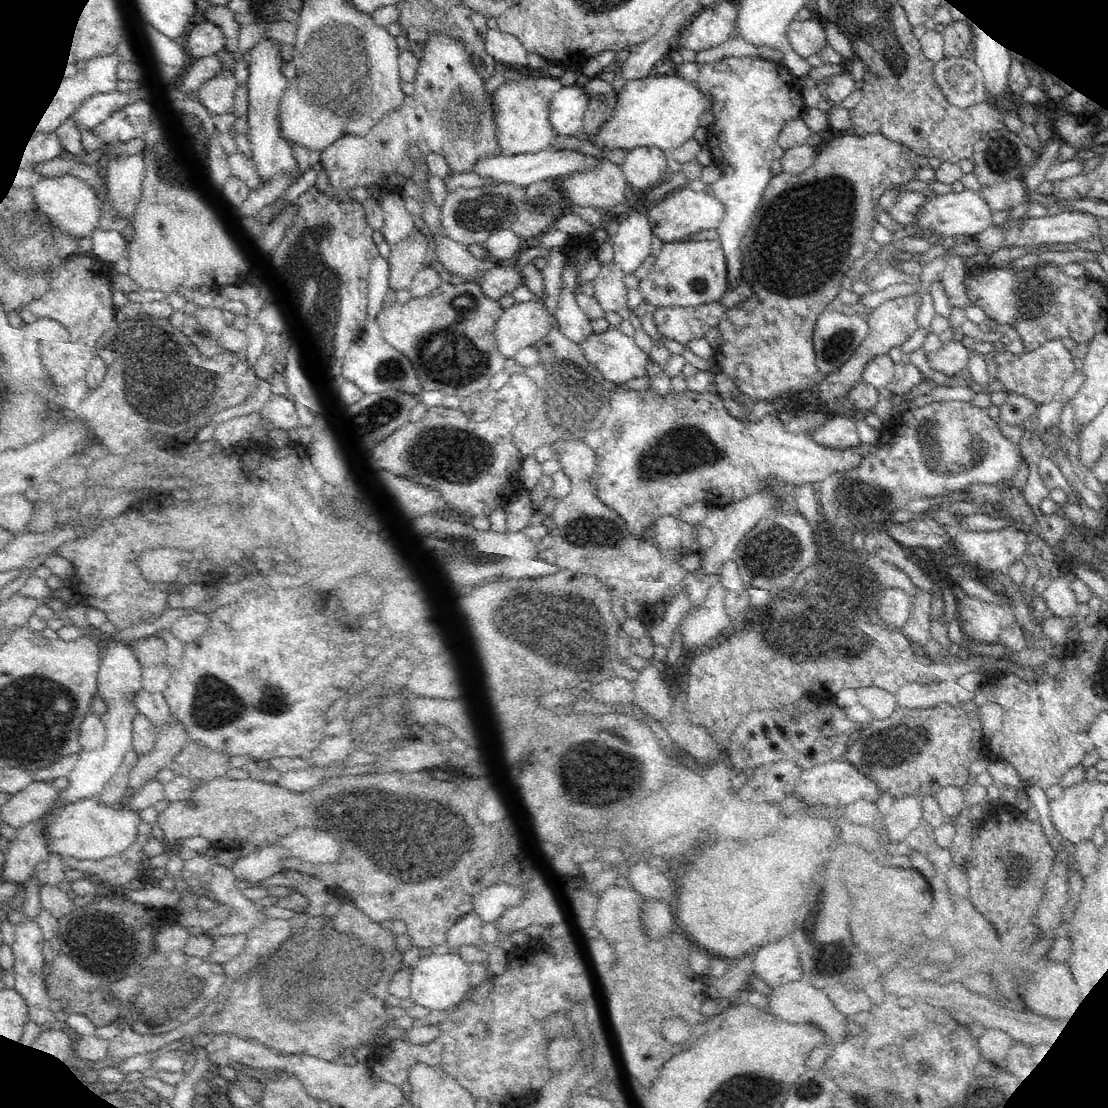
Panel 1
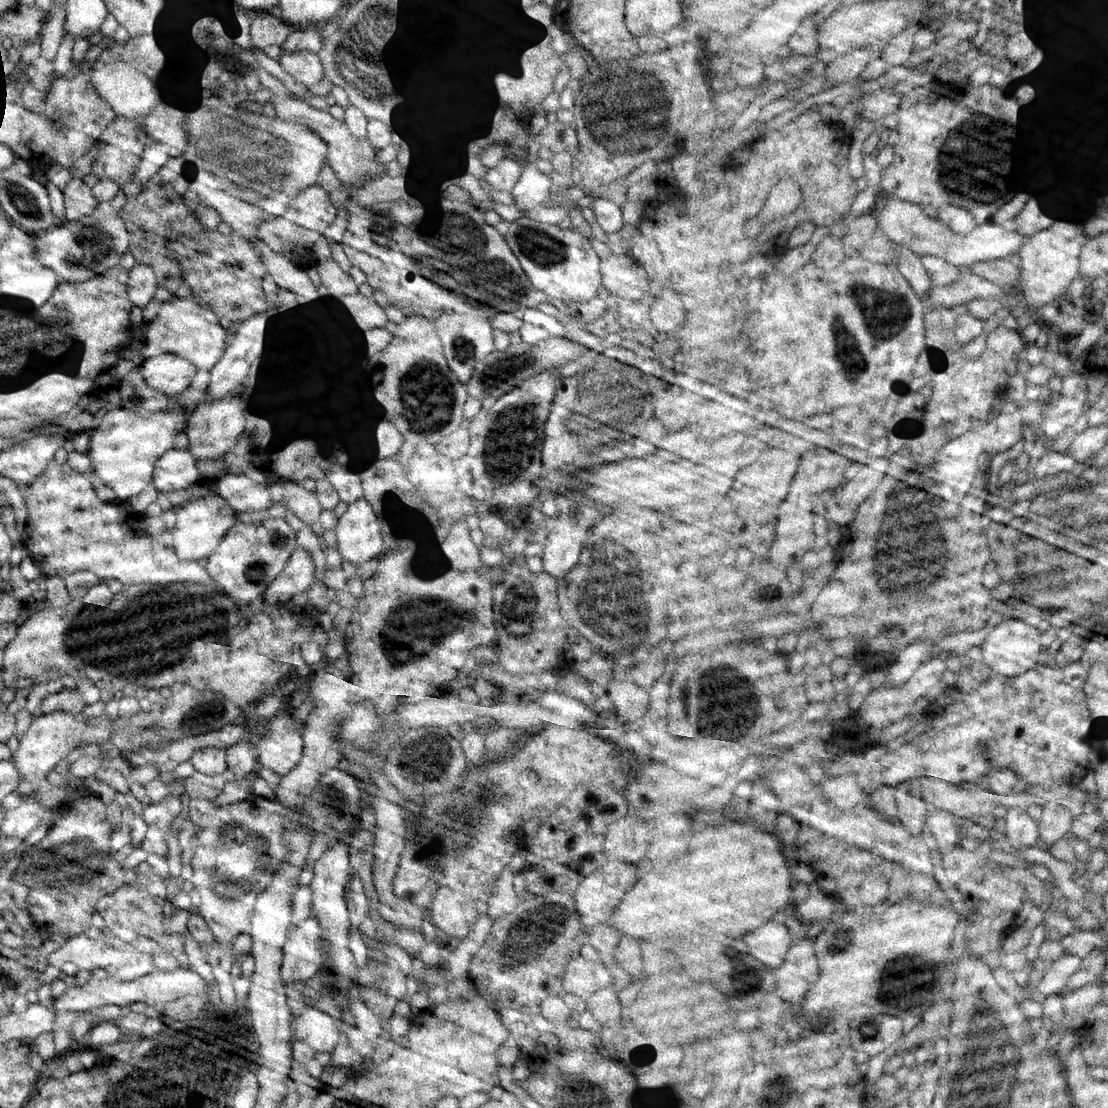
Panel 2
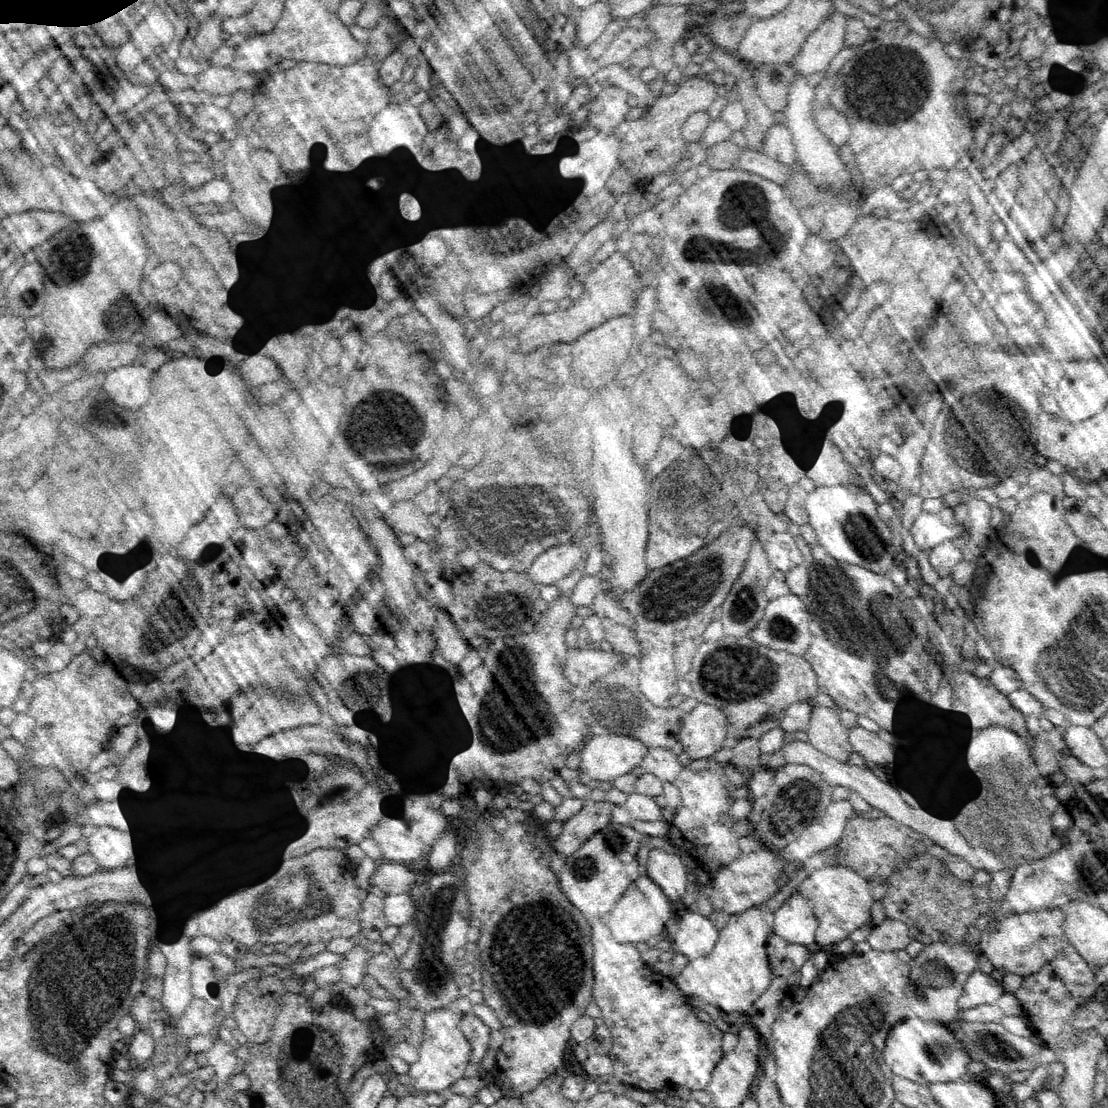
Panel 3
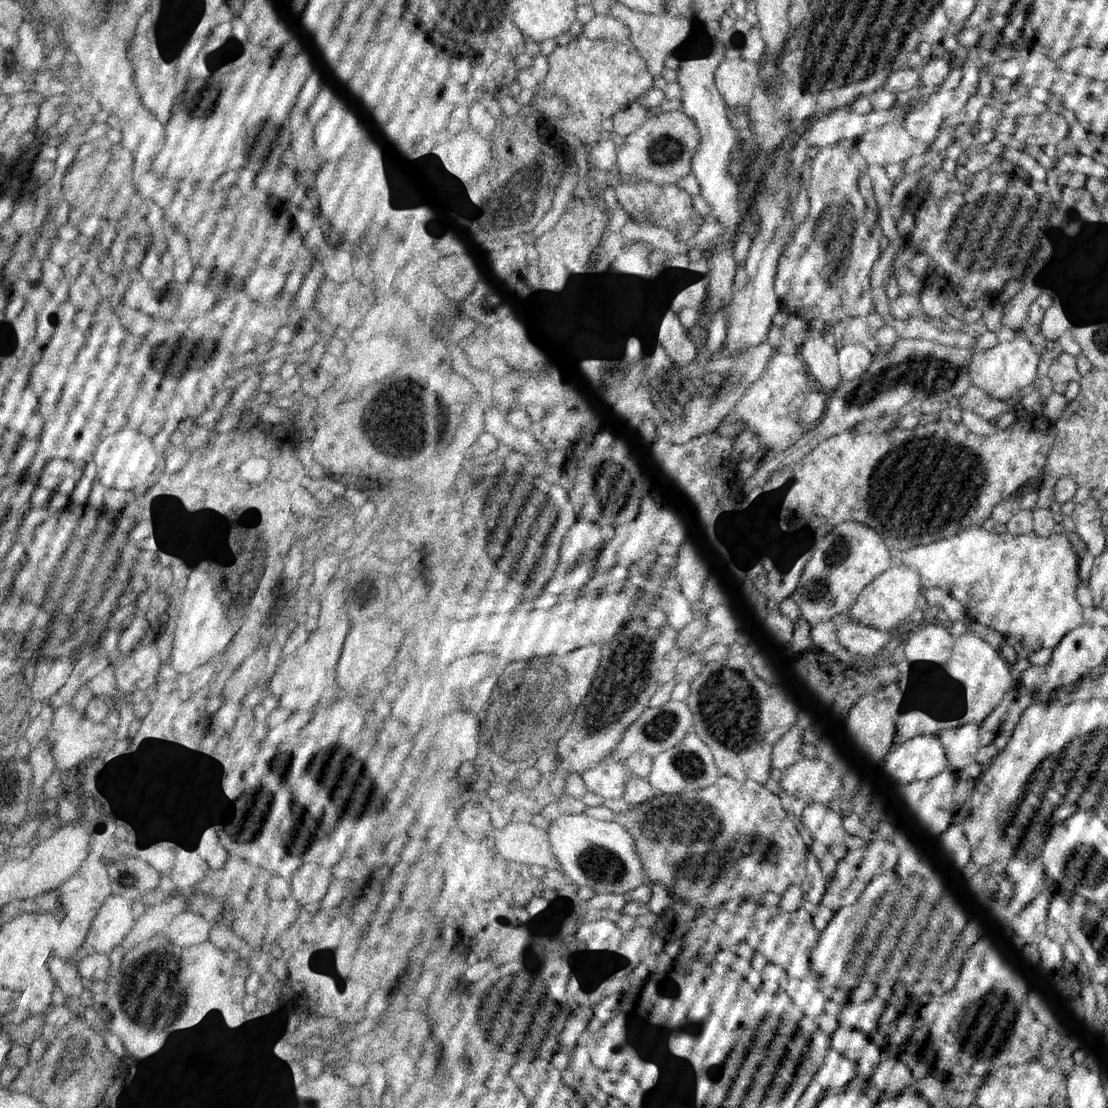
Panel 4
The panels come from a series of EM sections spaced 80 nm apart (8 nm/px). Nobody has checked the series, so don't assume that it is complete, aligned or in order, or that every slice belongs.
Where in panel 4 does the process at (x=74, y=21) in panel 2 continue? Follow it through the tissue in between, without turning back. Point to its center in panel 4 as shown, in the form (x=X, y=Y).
(x=1086, y=1094)

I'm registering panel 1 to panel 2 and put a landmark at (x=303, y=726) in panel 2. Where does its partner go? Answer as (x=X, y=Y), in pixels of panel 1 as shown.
(x=802, y=435)

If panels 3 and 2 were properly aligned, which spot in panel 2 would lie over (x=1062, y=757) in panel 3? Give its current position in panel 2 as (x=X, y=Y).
(x=293, y=86)

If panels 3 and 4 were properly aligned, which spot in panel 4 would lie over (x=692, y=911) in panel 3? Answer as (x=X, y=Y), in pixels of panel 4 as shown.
(x=898, y=655)

